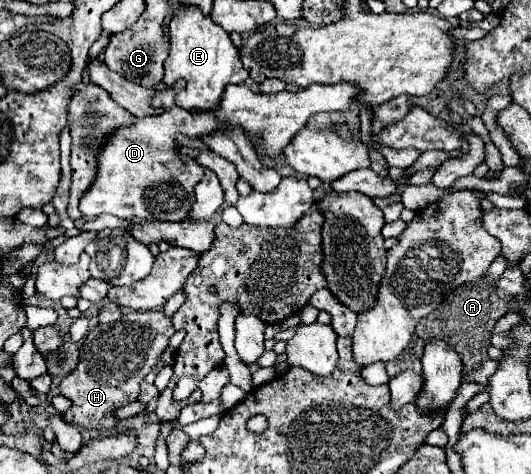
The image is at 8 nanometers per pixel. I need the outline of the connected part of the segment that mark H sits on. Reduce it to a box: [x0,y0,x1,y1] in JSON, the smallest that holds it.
[59,309,173,429]

